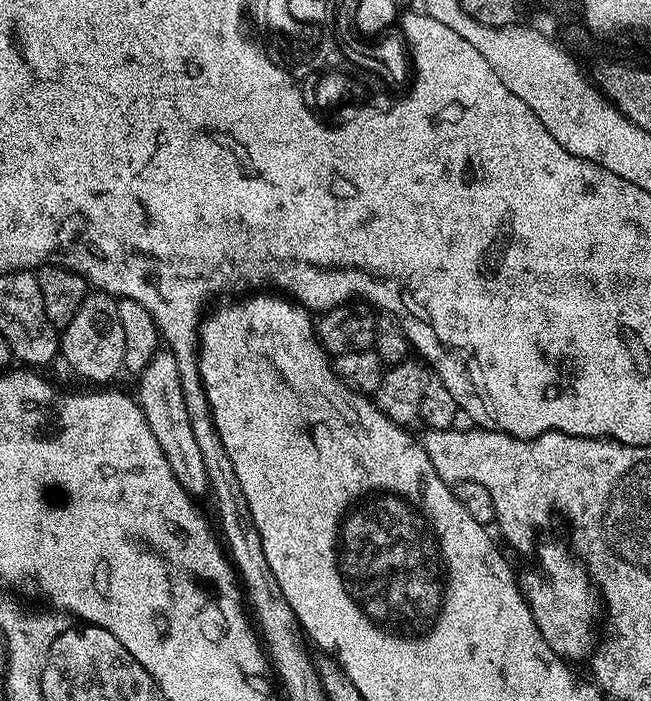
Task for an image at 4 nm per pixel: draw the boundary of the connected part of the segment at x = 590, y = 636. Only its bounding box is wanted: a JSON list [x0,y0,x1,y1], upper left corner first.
[522,544,602,662]

